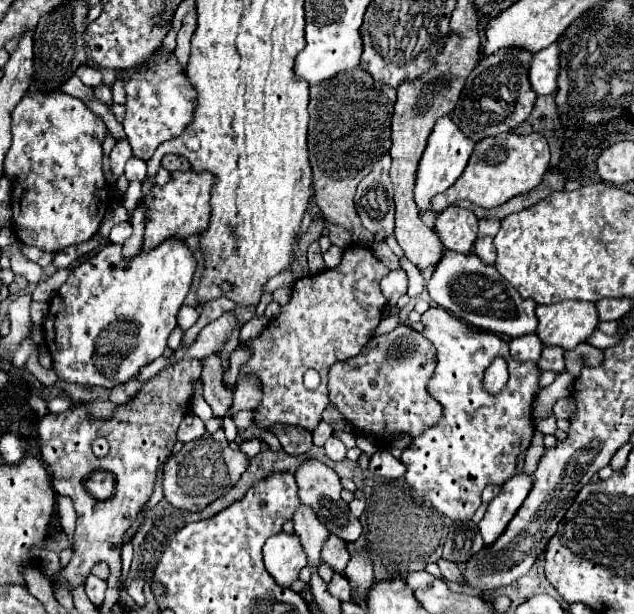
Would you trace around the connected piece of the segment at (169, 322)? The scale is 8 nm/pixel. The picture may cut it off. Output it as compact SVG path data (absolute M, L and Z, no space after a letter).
M166 239L156 249L138 251L128 263L122 259L122 245L108 243L92 257L74 267L68 281L50 301L50 313L44 321L44 341L52 355L60 379L80 385L112 387L130 381L146 363L160 357L168 337L174 331L178 309L190 291L196 271L196 259L184 239Z

